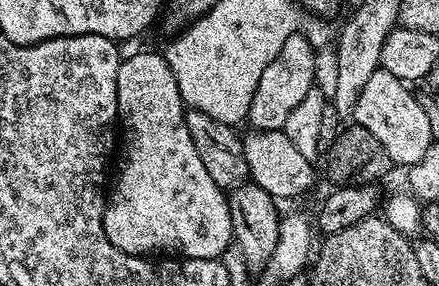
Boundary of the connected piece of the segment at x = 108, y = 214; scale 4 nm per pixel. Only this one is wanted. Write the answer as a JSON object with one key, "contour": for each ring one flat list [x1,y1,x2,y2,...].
{"contour":[[161,52,134,53,127,61,126,58,119,60,116,95,120,122,120,148,116,153,118,174,112,177,112,188,102,211,102,226,108,243,135,255,154,255,150,253,157,249,179,249,183,258,209,261,221,258,232,245,234,235,230,203,224,190,212,183,212,175,208,175,200,155,196,155,192,135,188,135,186,109,176,75,172,75,172,67,168,67,165,56]]}

